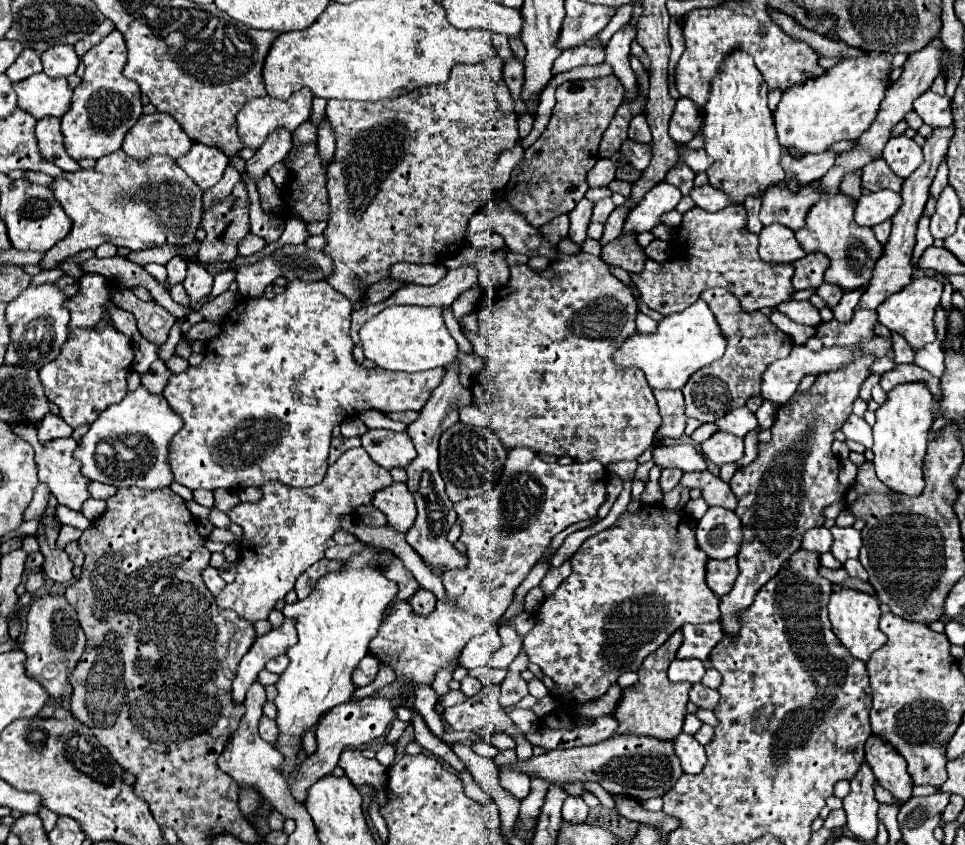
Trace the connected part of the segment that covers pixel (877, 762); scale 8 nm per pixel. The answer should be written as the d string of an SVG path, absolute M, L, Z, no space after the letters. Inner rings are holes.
M871 736L865 746L865 758L873 768L877 782L885 790L889 790L893 796L901 798L903 802L911 798L913 780L905 768L905 760L901 760L897 750L893 750L877 736Z

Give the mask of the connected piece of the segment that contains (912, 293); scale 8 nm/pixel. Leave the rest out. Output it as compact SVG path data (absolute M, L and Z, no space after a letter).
M913 278L913 282L909 286L905 286L901 292L889 296L877 308L879 322L883 326L887 326L891 332L901 334L913 350L921 350L925 344L929 344L929 342L933 342L937 338L937 330L935 330L933 318L935 318L935 310L939 306L941 292L943 292L943 286L937 280Z

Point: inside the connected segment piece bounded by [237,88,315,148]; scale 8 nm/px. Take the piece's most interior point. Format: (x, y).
(258, 117)

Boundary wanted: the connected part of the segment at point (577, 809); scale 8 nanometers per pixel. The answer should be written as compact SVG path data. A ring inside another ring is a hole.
M567 796L563 804L563 820L569 824L583 824L587 820L589 806L579 796Z

